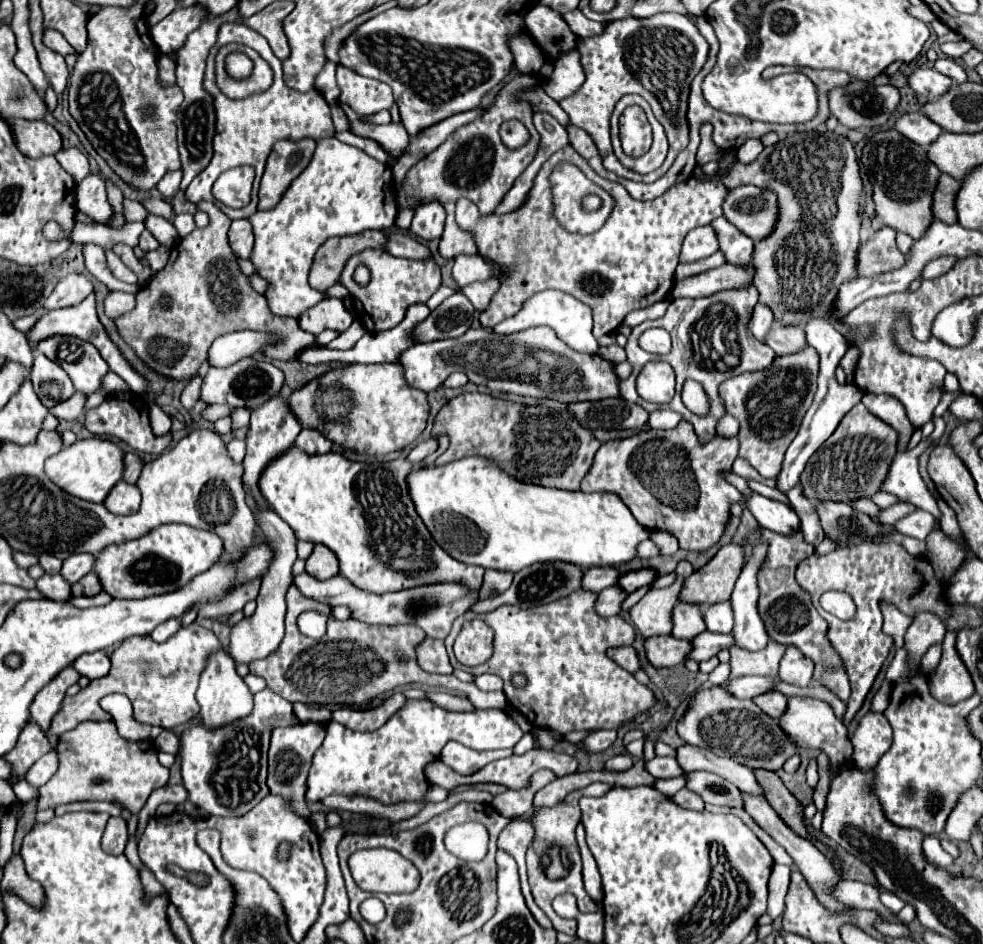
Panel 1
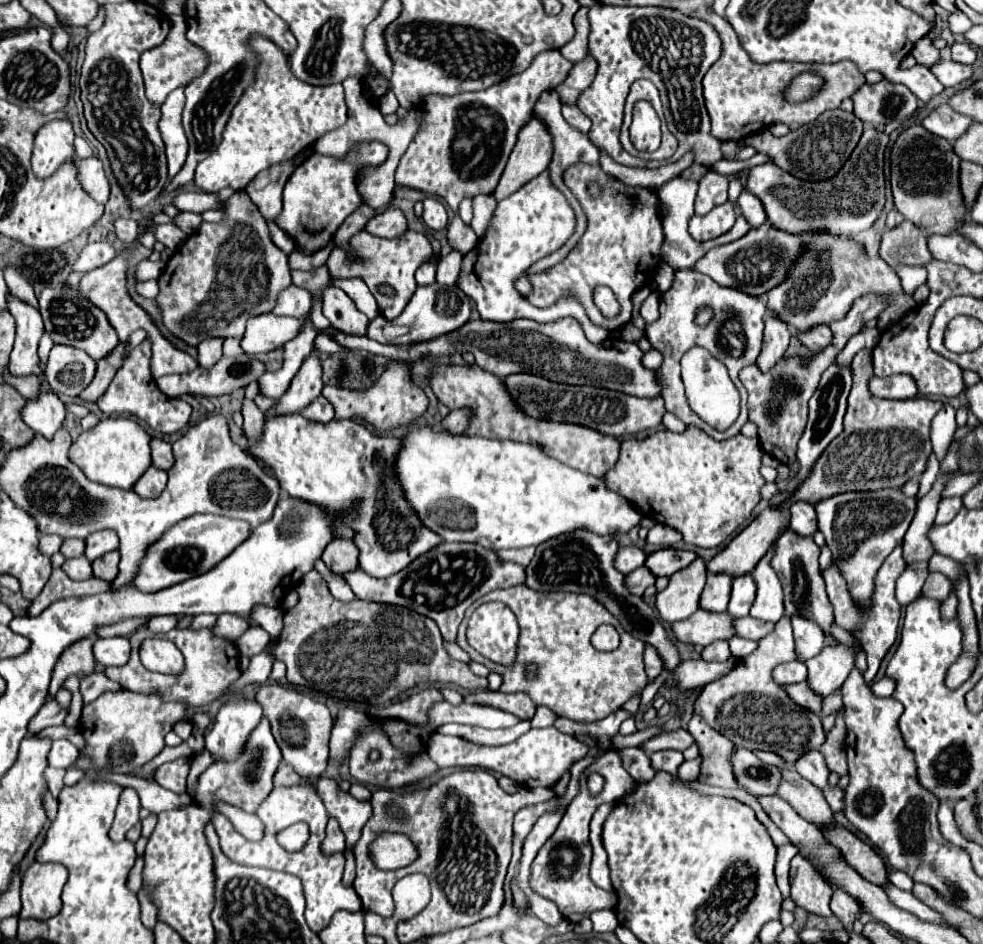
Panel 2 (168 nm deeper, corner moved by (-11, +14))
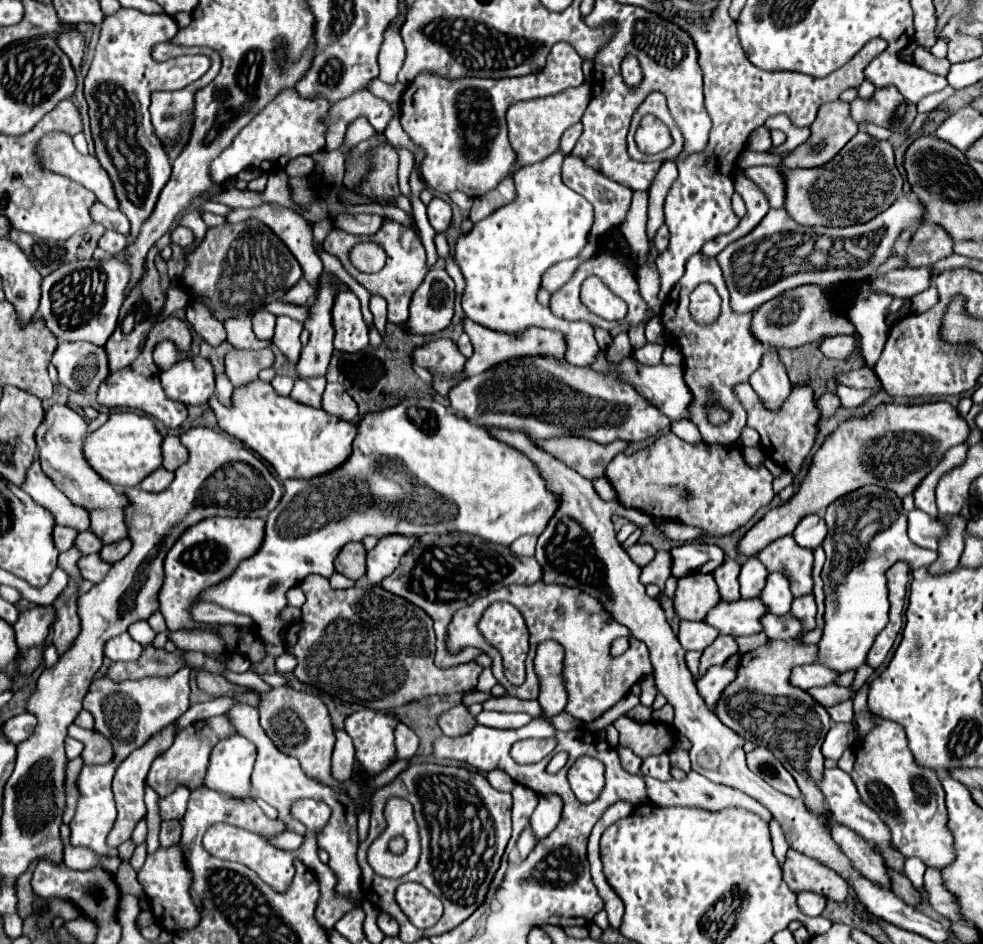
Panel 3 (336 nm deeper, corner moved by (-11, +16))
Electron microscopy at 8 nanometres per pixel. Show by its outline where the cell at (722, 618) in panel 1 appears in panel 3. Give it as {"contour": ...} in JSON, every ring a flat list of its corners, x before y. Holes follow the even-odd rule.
{"contour":[[750,556,748,562,742,564,742,570,740,570,740,594,742,594,742,598,760,596,760,592,766,584,766,576,768,576,766,566,756,556]]}

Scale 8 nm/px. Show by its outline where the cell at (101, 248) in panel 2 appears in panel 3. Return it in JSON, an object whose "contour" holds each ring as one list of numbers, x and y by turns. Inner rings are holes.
{"contour":[[106,230,104,236,100,238,98,246,104,248,110,256,112,256,112,254,118,254,118,252,126,246,126,236,120,234,120,232,114,232,114,230]]}

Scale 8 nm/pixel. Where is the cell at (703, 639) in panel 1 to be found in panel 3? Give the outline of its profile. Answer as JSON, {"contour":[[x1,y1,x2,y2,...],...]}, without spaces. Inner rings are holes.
{"contour":[[786,612,782,616,766,614,762,618,764,632,770,640,794,640,802,636,802,622,792,616,792,612]]}

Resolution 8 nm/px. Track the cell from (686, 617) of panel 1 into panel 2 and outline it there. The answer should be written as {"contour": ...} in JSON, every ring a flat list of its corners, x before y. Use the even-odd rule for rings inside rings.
{"contour":[[710,574,700,596,700,608,708,612,724,612,730,600,732,578,728,574]]}

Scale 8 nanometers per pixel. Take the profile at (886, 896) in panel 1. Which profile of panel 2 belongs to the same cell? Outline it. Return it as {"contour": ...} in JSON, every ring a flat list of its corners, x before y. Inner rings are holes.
{"contour":[[892,870,890,876,888,876,888,880,890,880,894,886,902,888,902,890,912,890,912,886,914,886,912,878,910,878,908,874,904,874,904,872,898,872,898,870]]}

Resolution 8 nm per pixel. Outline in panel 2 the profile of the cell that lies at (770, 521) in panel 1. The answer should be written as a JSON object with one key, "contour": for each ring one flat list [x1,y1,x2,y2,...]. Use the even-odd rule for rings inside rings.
{"contour":[[792,502,790,528,802,536,812,536,816,532,818,520,816,520,816,510,810,502]]}

